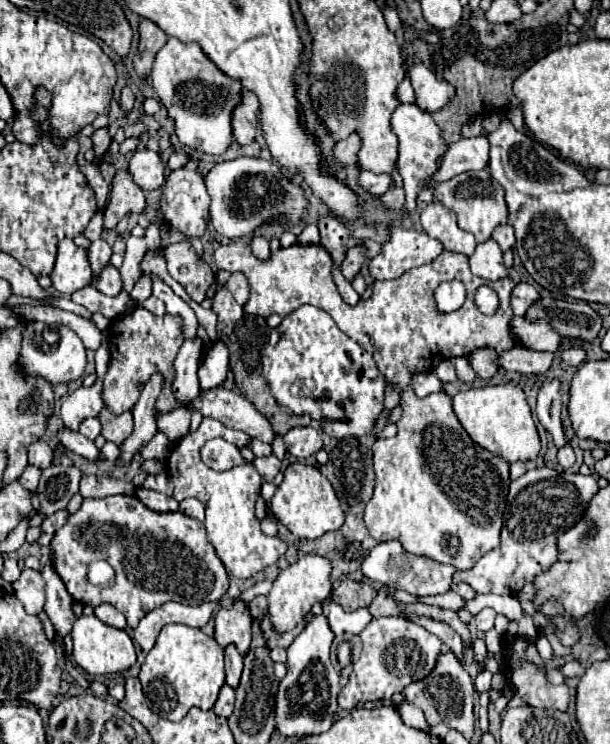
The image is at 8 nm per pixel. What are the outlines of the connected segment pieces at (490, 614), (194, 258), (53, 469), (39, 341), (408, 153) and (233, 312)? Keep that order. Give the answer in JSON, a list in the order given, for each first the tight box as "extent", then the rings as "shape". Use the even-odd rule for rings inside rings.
[{"extent":[475,608,495,632],"shape":[[[483,608],[477,616],[475,616],[475,626],[481,632],[487,632],[489,628],[493,628],[493,620],[495,620],[495,610],[493,608]]]},{"extent":[165,242,215,302],"shape":[[[189,242],[167,246],[165,258],[171,278],[177,280],[195,302],[203,302],[209,286],[215,282],[215,272],[211,266],[199,258]]]},{"extent":[37,464,81,516],"shape":[[[55,464],[43,470],[37,488],[41,512],[49,516],[57,510],[63,510],[67,502],[79,492],[79,480],[81,480],[81,470],[75,466]]]},{"extent":[21,322,85,384],"shape":[[[33,322],[33,326],[25,332],[23,344],[21,344],[21,364],[29,374],[39,374],[51,384],[59,382],[73,382],[83,376],[85,372],[85,346],[81,338],[67,326],[47,326],[43,322]]]},{"extent":[391,104,447,212],"shape":[[[399,104],[391,116],[391,128],[395,132],[395,136],[399,138],[399,158],[397,158],[397,166],[405,184],[405,208],[409,212],[415,210],[415,198],[421,190],[421,186],[425,182],[429,182],[433,170],[437,170],[437,158],[441,158],[441,154],[447,150],[441,132],[437,130],[437,124],[433,122],[433,118],[427,112],[421,112],[415,104]]]},{"extent":[213,288,243,324],"shape":[[[219,288],[213,298],[213,312],[217,314],[219,322],[235,324],[243,316],[243,306],[239,306],[233,294],[227,288]]]}]

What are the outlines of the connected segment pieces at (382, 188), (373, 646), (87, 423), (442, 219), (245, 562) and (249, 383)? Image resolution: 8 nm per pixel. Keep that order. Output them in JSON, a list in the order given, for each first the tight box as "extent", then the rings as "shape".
[{"extent":[359,172,393,196],"shape":[[[361,172],[361,176],[359,176],[359,184],[371,194],[371,196],[381,196],[381,194],[385,194],[387,190],[389,190],[389,186],[391,186],[391,182],[393,182],[393,178],[389,176],[389,174],[373,174],[373,172]]]},{"extent":[339,618,441,710],"shape":[[[373,618],[361,632],[363,652],[353,664],[349,682],[341,688],[339,706],[345,710],[365,704],[367,700],[391,700],[411,682],[427,678],[441,656],[441,642],[425,628],[403,618]]]},{"extent":[79,418,101,440],"shape":[[[87,418],[81,422],[79,426],[79,432],[89,438],[89,440],[95,440],[99,434],[101,434],[101,422],[97,418]]]},{"extent":[421,202,477,256],"shape":[[[441,202],[427,204],[427,208],[421,212],[421,226],[431,238],[439,240],[443,248],[449,252],[471,256],[477,246],[473,234],[461,230],[457,226],[455,214]]]},{"extent":[167,418,289,578],"shape":[[[203,418],[199,430],[193,434],[187,434],[187,438],[177,442],[167,460],[167,474],[175,482],[173,498],[175,500],[197,498],[205,504],[205,530],[207,530],[209,542],[217,550],[217,556],[225,564],[227,572],[231,572],[237,578],[249,578],[255,572],[275,564],[287,552],[289,546],[279,536],[265,536],[259,528],[259,520],[255,516],[253,506],[255,506],[257,492],[259,492],[263,480],[253,466],[243,464],[243,466],[235,466],[227,472],[215,472],[201,462],[199,450],[211,438],[225,438],[227,442],[235,444],[237,448],[245,448],[251,442],[249,434],[227,428],[213,418]]]},{"extent":[229,314,311,436],"shape":[[[245,314],[241,318],[241,322],[237,322],[235,330],[233,330],[233,336],[229,338],[229,360],[231,360],[231,370],[235,374],[235,384],[237,388],[245,394],[245,398],[249,398],[253,402],[253,406],[271,422],[273,426],[273,432],[279,434],[279,436],[285,436],[291,428],[297,428],[297,426],[309,426],[311,418],[309,416],[291,416],[291,414],[285,414],[281,412],[279,404],[275,402],[273,394],[269,392],[269,386],[261,374],[261,352],[267,344],[267,336],[257,336],[257,334],[269,334],[271,328],[267,326],[265,318],[261,316],[251,316],[251,314]]]}]

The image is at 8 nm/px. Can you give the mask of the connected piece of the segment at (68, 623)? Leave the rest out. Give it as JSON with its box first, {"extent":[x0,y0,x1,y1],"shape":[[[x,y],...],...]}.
{"extent":[43,562,77,638],"shape":[[[47,562],[47,566],[43,568],[43,580],[47,584],[45,614],[49,616],[49,620],[55,628],[55,634],[65,638],[67,634],[71,634],[73,624],[77,620],[77,616],[73,612],[73,598],[69,598],[69,592],[65,590],[65,584],[51,568],[51,562]]]}

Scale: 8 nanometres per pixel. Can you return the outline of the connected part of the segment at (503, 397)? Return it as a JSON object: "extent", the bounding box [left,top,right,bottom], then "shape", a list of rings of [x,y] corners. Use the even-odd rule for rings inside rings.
{"extent":[453,384,541,464],"shape":[[[517,384],[461,390],[453,398],[453,410],[465,432],[471,436],[471,440],[481,448],[489,450],[493,456],[503,458],[507,464],[513,464],[517,460],[537,460],[541,450],[537,426],[527,406],[525,394]]]}

